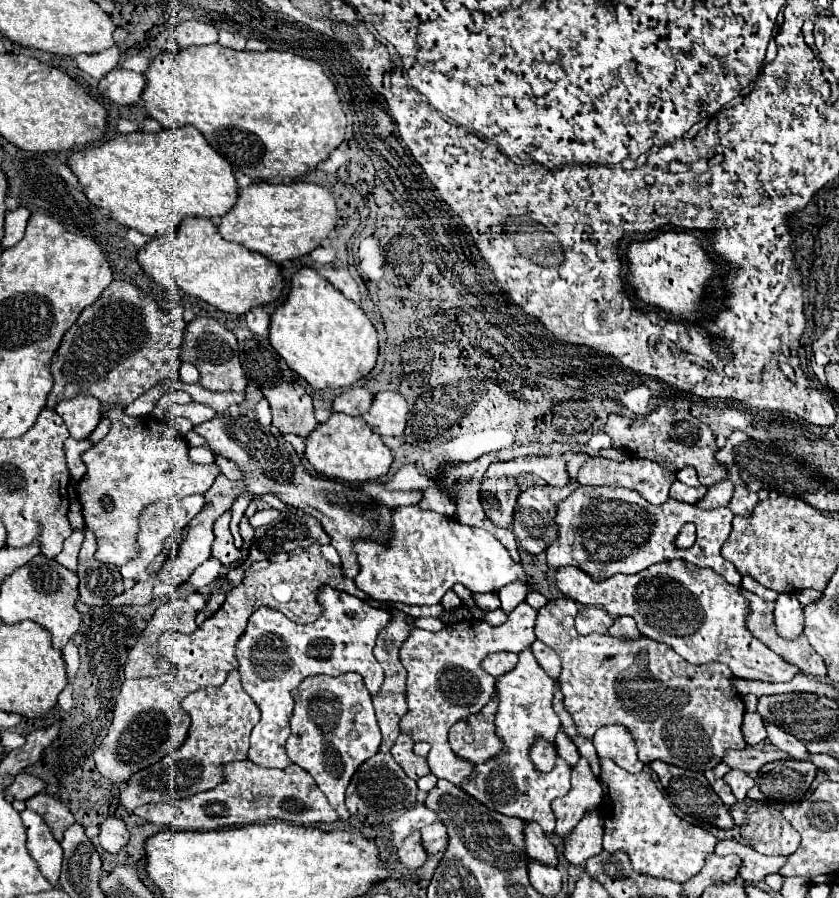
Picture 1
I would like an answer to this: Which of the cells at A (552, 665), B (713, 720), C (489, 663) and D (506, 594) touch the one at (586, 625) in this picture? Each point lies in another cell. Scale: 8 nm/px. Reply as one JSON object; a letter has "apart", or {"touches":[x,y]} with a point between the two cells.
{"A":"apart","B":{"touches":[580,632]},"C":"apart","D":"apart"}

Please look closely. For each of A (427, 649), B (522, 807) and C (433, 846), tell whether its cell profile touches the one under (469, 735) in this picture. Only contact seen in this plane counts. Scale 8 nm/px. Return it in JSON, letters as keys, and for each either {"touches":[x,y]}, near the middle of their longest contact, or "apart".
{"A":{"touches":[454,724]},"B":{"touches":[495,734]},"C":"apart"}

